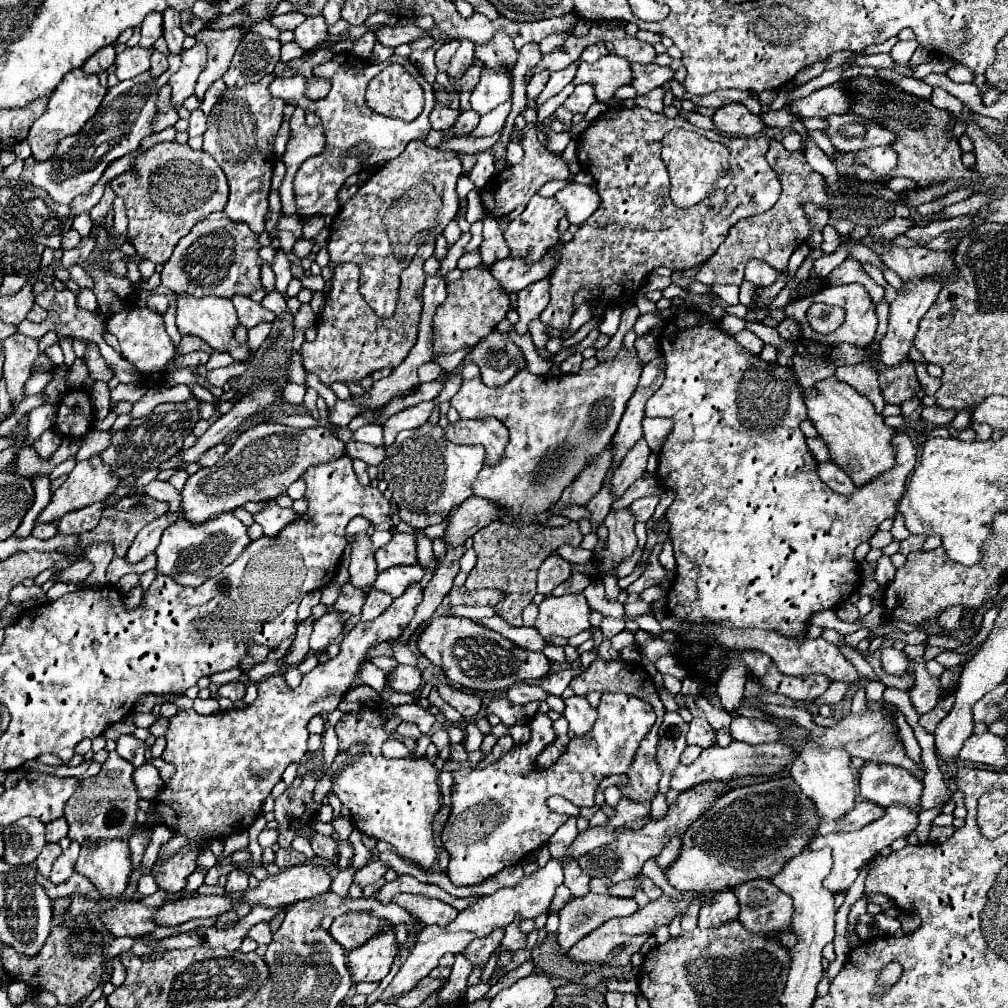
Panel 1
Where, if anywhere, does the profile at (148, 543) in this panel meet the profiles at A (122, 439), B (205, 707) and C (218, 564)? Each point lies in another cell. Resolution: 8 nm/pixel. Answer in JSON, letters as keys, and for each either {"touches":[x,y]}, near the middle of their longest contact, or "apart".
{"A":"apart","B":"apart","C":{"touches":[164,531]}}

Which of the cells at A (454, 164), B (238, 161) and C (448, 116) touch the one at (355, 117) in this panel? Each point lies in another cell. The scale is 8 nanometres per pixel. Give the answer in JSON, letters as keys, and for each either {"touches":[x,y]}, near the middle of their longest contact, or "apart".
{"A":{"touches":[402,151]},"B":{"touches":[273,94]},"C":{"touches":[430,112]}}

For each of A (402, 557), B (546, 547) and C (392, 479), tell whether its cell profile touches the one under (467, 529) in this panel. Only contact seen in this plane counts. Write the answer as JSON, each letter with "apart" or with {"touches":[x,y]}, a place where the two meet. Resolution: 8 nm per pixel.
{"A":"apart","B":{"touches":[484,527]},"C":{"touches":[466,499]}}

